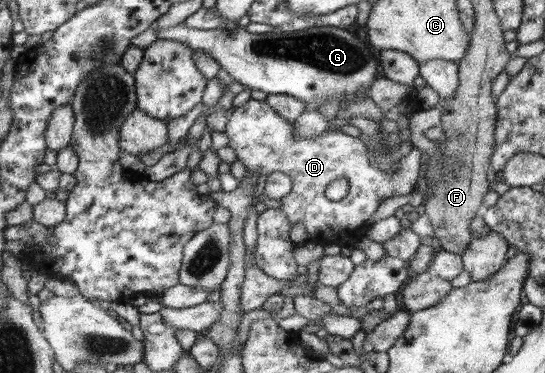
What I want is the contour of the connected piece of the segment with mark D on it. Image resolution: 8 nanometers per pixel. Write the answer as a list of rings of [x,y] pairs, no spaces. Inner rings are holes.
[[[250,99],[234,109],[224,128],[229,138],[230,148],[235,150],[237,160],[247,168],[251,178],[252,192],[256,192],[257,179],[264,174],[283,172],[293,182],[290,195],[280,200],[281,207],[292,226],[302,222],[313,243],[348,245],[354,248],[364,236],[360,226],[364,226],[378,204],[386,196],[405,196],[416,190],[418,172],[422,168],[420,156],[424,154],[413,147],[407,156],[401,157],[397,168],[387,174],[384,170],[376,170],[370,164],[366,144],[360,137],[348,136],[342,132],[334,132],[333,127],[312,138],[295,138],[293,124],[280,117],[266,103],[266,100]],[[347,178],[348,194],[339,202],[332,202],[325,196],[326,186],[332,180]]]

